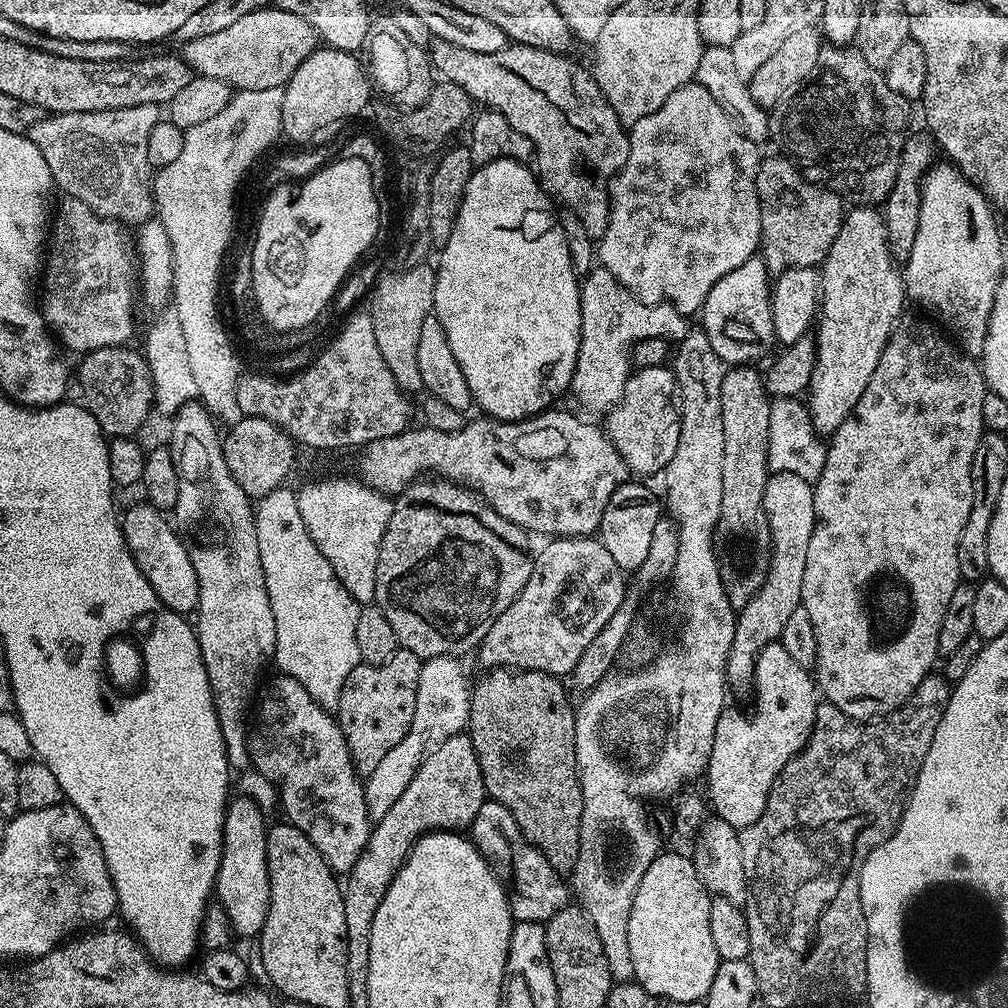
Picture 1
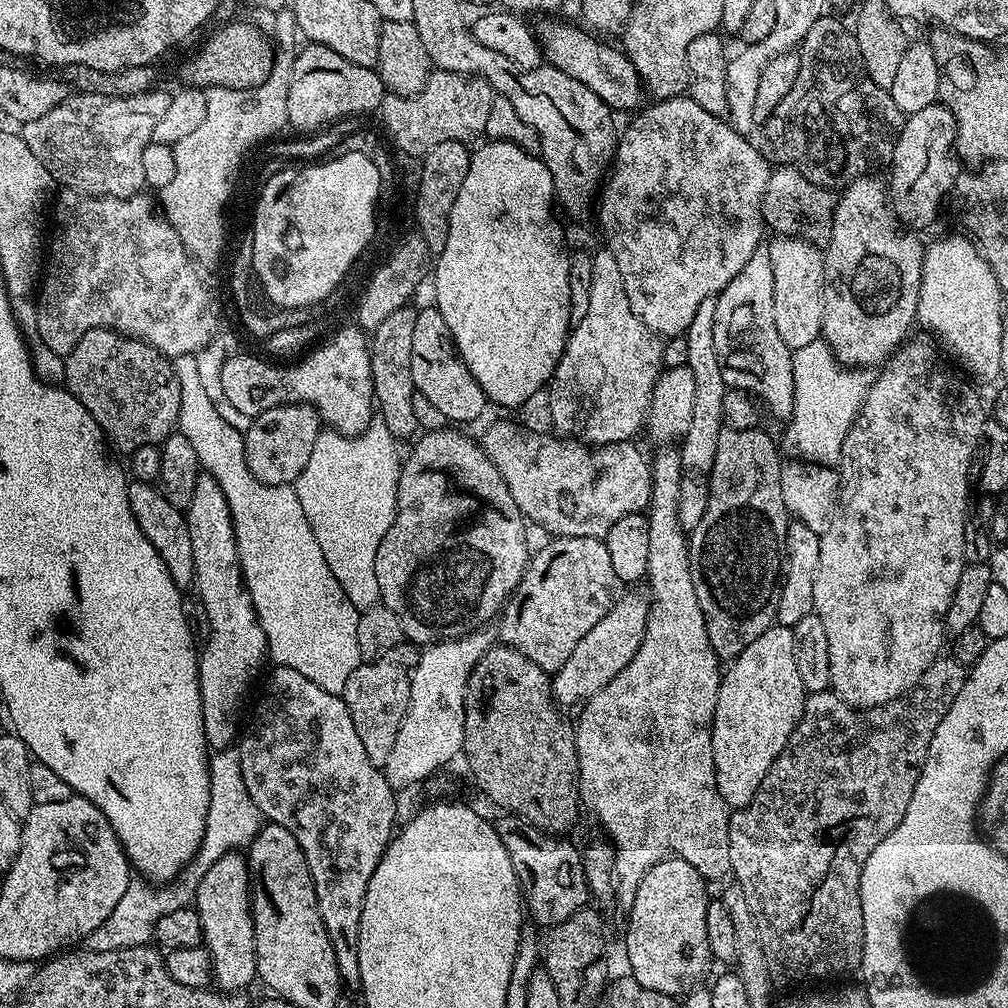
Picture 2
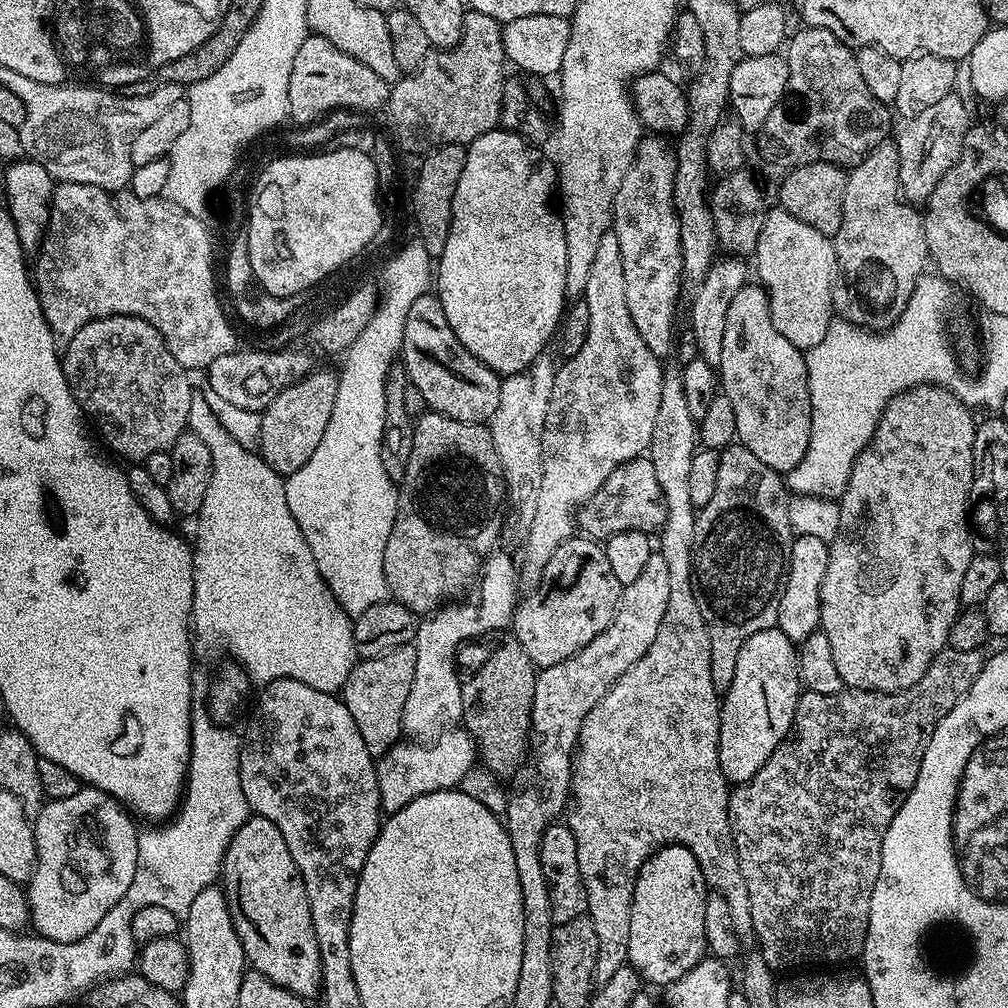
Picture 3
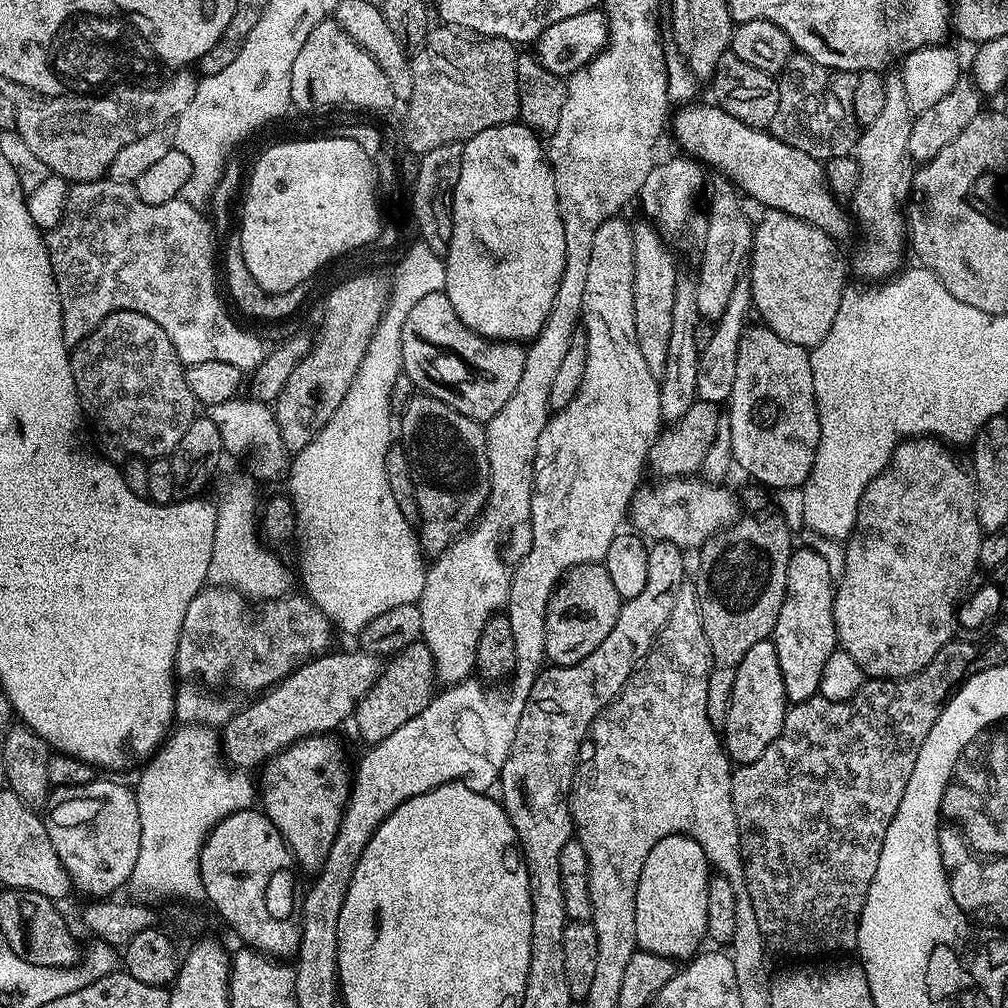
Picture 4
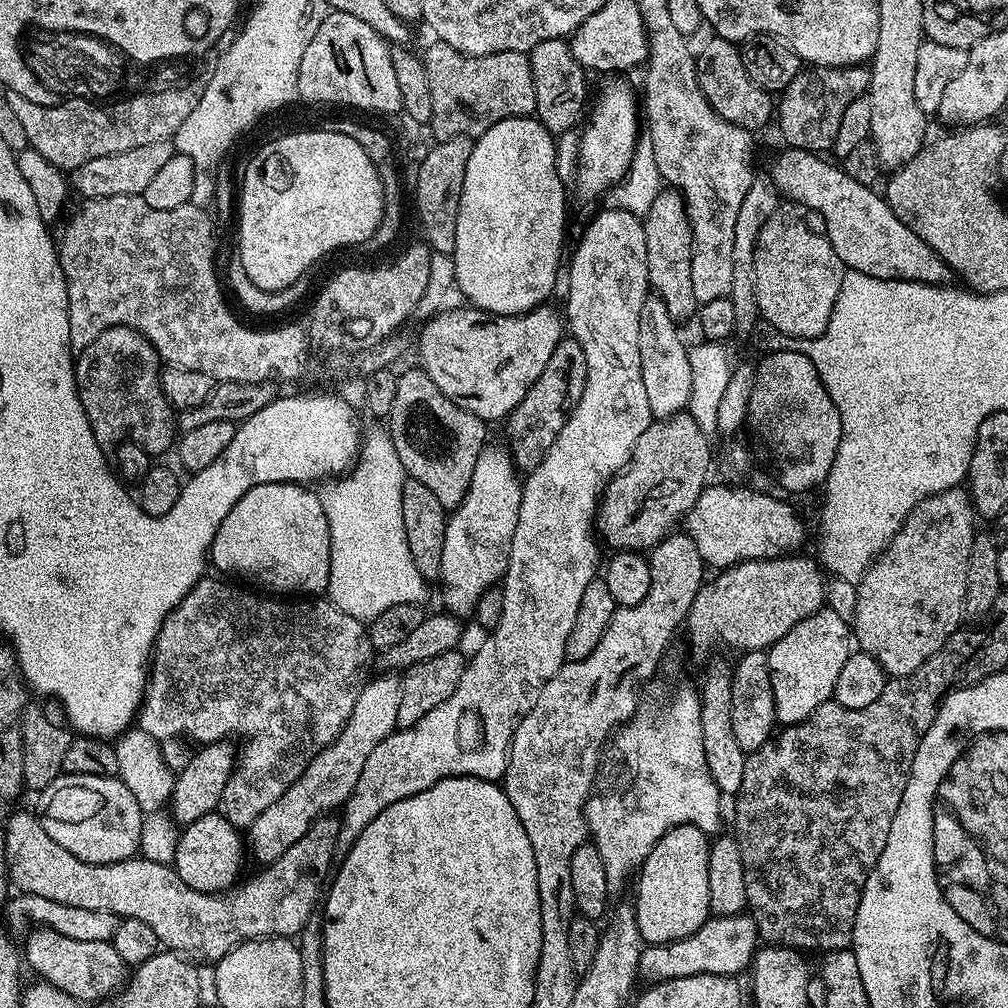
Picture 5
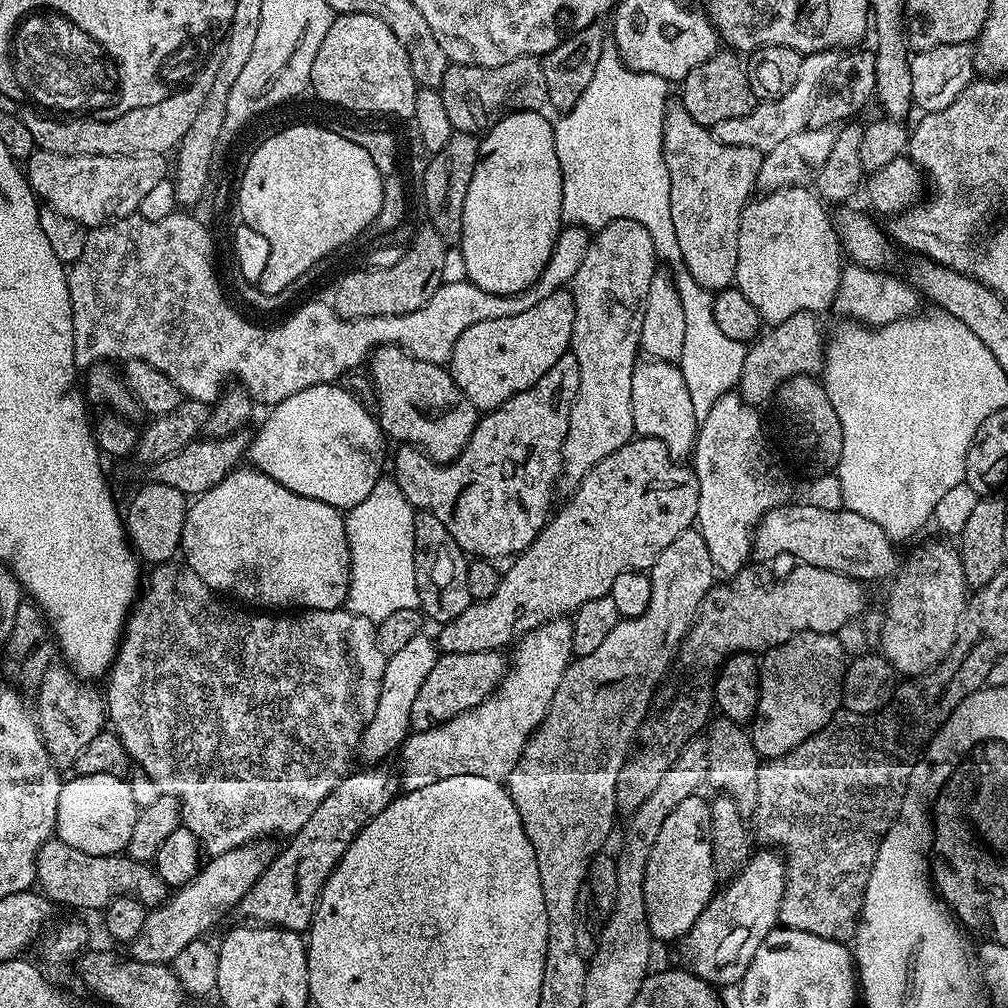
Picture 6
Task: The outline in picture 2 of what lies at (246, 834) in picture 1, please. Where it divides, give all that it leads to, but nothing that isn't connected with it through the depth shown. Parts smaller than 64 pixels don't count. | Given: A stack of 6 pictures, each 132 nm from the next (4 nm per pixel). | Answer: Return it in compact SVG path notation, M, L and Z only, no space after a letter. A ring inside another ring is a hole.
M243 851L222 854L198 882L194 907L200 915L202 944L212 959L212 974L217 989L225 993L247 989L256 974L256 939L250 907L250 877L248 861Z

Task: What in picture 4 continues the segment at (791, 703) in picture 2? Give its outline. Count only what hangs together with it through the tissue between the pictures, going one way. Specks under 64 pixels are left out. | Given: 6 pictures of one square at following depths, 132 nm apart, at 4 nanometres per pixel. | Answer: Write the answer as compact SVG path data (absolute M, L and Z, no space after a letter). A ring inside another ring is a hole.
M771 639L754 642L746 650L746 658L736 667L734 690L730 698L730 714L726 714L726 726L722 729L722 743L733 765L754 762L780 736L784 725L784 713L789 707L788 695L782 686L782 672L778 666L778 654Z

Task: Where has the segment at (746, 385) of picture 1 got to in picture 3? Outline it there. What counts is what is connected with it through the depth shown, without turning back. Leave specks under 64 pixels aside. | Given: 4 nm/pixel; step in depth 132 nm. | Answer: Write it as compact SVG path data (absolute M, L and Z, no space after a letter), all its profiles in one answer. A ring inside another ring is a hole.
M733 442L720 452L718 486L714 489L714 498L710 498L705 508L699 509L692 547L692 574L698 606L710 638L710 678L714 678L717 693L727 692L730 682L734 682L738 650L742 650L746 638L758 634L758 630L776 627L778 602L788 577L794 539L788 513L789 499L785 477L750 454L743 444Z

